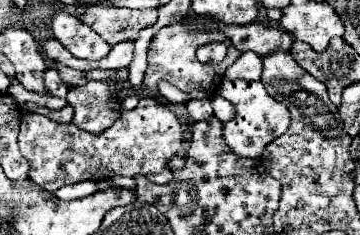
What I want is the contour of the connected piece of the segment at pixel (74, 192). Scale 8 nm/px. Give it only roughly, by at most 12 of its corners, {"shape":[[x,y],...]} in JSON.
{"shape":[[81,181],[61,187],[59,199],[83,199],[97,191],[97,183]]}

